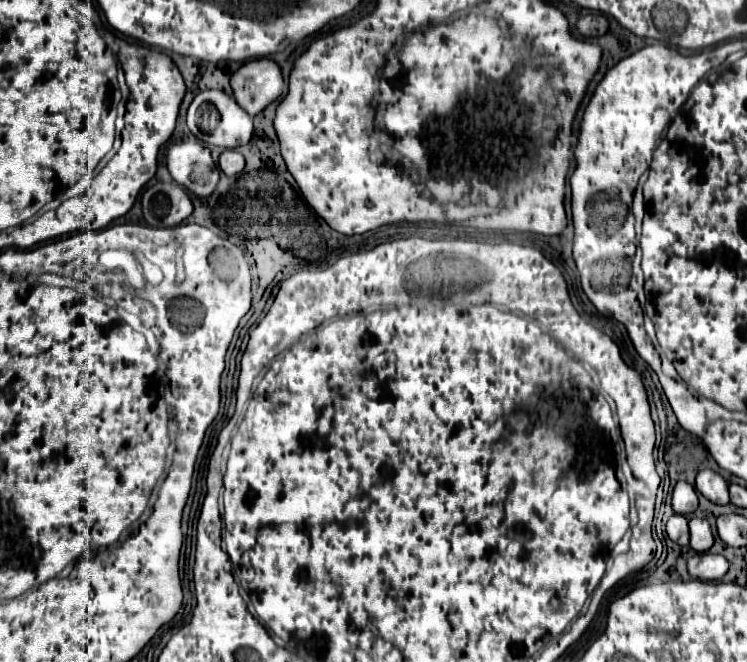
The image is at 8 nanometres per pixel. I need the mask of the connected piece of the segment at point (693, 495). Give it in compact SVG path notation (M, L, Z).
M677 482L673 488L673 510L677 514L693 514L697 510L697 492L687 482Z

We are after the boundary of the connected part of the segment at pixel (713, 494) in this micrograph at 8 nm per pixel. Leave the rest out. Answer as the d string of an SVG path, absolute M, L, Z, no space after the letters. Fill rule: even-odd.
M701 470L697 474L697 490L715 504L729 504L729 484L713 470Z

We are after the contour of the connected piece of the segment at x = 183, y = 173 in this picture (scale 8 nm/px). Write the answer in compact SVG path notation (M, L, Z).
M199 142L173 144L167 150L167 168L179 186L185 186L199 196L209 196L219 182L219 168L211 158L209 148Z

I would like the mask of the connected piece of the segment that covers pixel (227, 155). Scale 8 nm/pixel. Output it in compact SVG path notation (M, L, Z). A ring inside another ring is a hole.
M225 150L225 152L219 156L219 166L221 166L221 170L223 170L227 176L237 176L237 174L243 170L245 160L243 160L243 156L241 156L239 152L235 152L235 150Z

